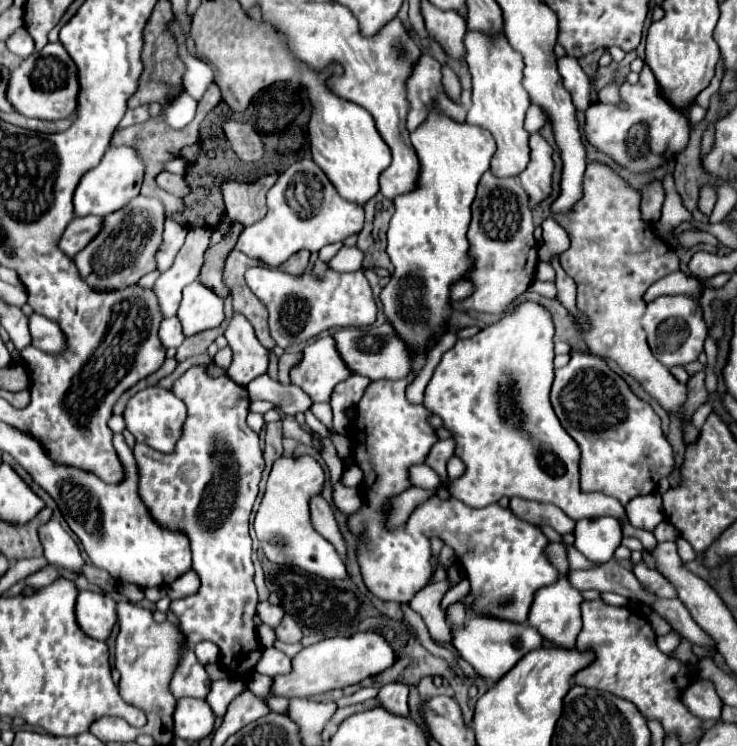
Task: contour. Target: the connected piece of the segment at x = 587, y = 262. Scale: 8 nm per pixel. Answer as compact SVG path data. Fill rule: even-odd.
M590 163L584 171L582 197L568 213L554 215L554 221L566 229L570 249L560 255L562 269L578 285L578 307L590 319L592 329L584 339L594 355L612 359L624 373L634 377L648 395L652 395L668 413L682 419L682 441L692 445L700 429L682 415L686 403L686 385L678 383L650 351L640 317L646 309L642 295L658 279L678 271L676 251L658 241L652 227L640 221L640 195L628 187L612 169L600 163ZM606 229L606 239L604 239Z

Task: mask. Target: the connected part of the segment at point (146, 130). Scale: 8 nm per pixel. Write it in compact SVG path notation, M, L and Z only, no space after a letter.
M150 119L146 123L140 123L140 125L132 125L132 127L126 127L126 129L120 129L114 133L114 139L112 139L112 145L132 145L132 147L138 147L144 163L146 163L146 185L150 187L150 195L152 197L160 197L162 201L166 191L158 189L156 185L156 175L164 171L164 161L170 161L174 157L180 157L180 151L186 147L186 145L192 145L192 143L198 143L198 131L200 129L182 129L182 131L176 131L172 127L168 127L164 121L160 119Z

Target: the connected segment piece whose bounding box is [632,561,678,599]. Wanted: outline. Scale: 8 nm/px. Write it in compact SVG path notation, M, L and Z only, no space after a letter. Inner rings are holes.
M640 561L640 563L634 563L632 565L632 573L636 575L636 579L648 589L648 591L652 591L652 593L656 593L658 597L666 597L666 599L672 599L672 597L676 597L678 593L676 593L676 589L674 589L674 585L660 573L660 571L656 571L656 569L650 569L644 561Z

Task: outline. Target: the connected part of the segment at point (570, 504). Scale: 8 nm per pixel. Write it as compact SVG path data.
M524 301L512 313L506 313L498 323L482 329L470 339L458 339L456 345L442 355L424 393L424 405L442 417L444 427L454 433L456 457L466 465L466 473L452 481L448 491L458 501L482 508L500 497L522 497L538 503L554 503L572 519L610 515L626 523L626 511L618 499L598 493L580 493L578 459L580 451L574 439L566 435L550 405L550 387L554 381L554 323L550 313L538 305Z

